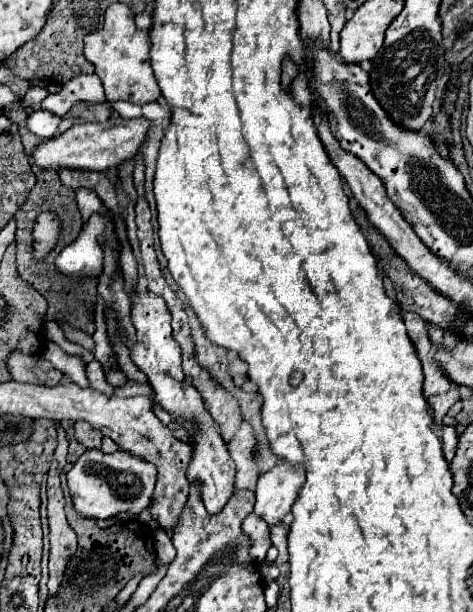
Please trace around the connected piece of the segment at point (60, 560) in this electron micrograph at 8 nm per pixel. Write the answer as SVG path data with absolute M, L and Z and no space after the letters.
M55 421L55 427L57 427L57 449L53 453L53 461L51 461L51 469L49 469L49 479L47 479L47 497L49 497L49 505L47 505L47 521L49 521L49 595L57 593L59 589L59 583L63 579L63 571L65 571L65 565L67 561L71 559L71 555L75 553L77 549L77 537L75 537L75 531L69 527L67 519L65 519L65 499L63 499L63 491L61 491L61 485L59 485L59 475L65 467L65 457L67 457L67 439L65 439L65 431L61 427L59 421Z

